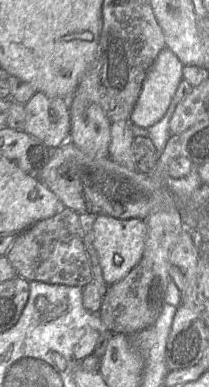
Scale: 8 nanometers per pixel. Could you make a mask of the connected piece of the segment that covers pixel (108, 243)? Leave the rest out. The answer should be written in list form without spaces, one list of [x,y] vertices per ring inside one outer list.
[[[97,215],[93,223],[92,242],[107,285],[123,279],[138,264],[143,255],[147,233],[145,220],[118,219],[108,215]]]

